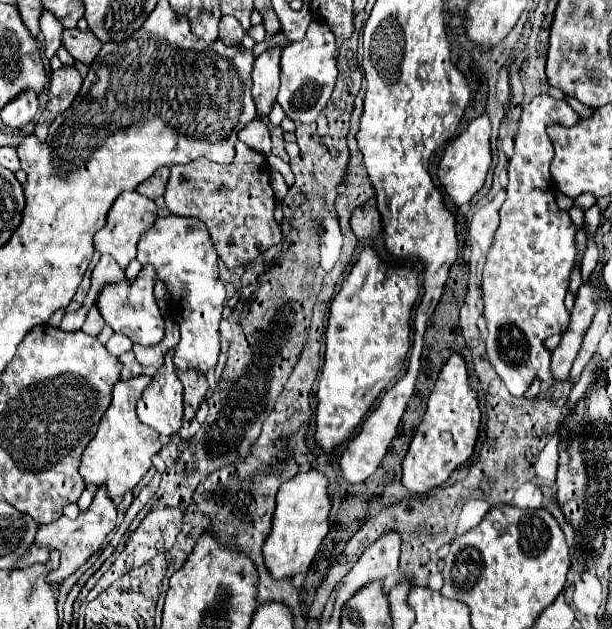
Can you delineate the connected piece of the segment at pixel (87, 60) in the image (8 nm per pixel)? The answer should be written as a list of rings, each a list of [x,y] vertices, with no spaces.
[[[71,29],[63,31],[63,47],[73,59],[81,61],[83,65],[91,65],[101,49],[101,43],[99,39],[95,39],[95,35],[91,35],[91,31],[81,33],[79,29]]]

